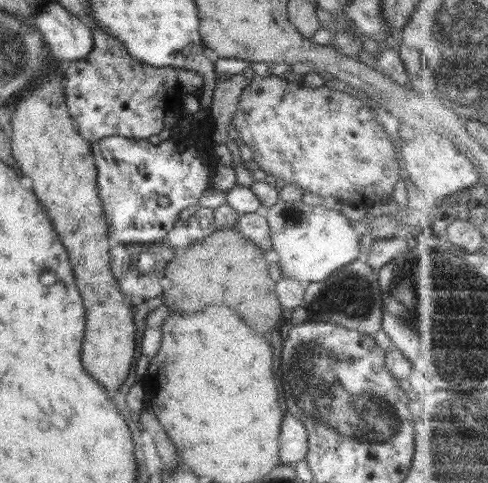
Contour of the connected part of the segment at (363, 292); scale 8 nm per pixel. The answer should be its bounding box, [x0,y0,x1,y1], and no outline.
[291,257,382,336]

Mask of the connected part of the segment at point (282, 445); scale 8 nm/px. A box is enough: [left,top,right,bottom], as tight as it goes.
[277,414,307,466]

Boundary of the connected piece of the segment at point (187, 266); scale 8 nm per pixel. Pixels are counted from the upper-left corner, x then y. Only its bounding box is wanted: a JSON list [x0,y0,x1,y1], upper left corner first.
[162,228,284,332]

